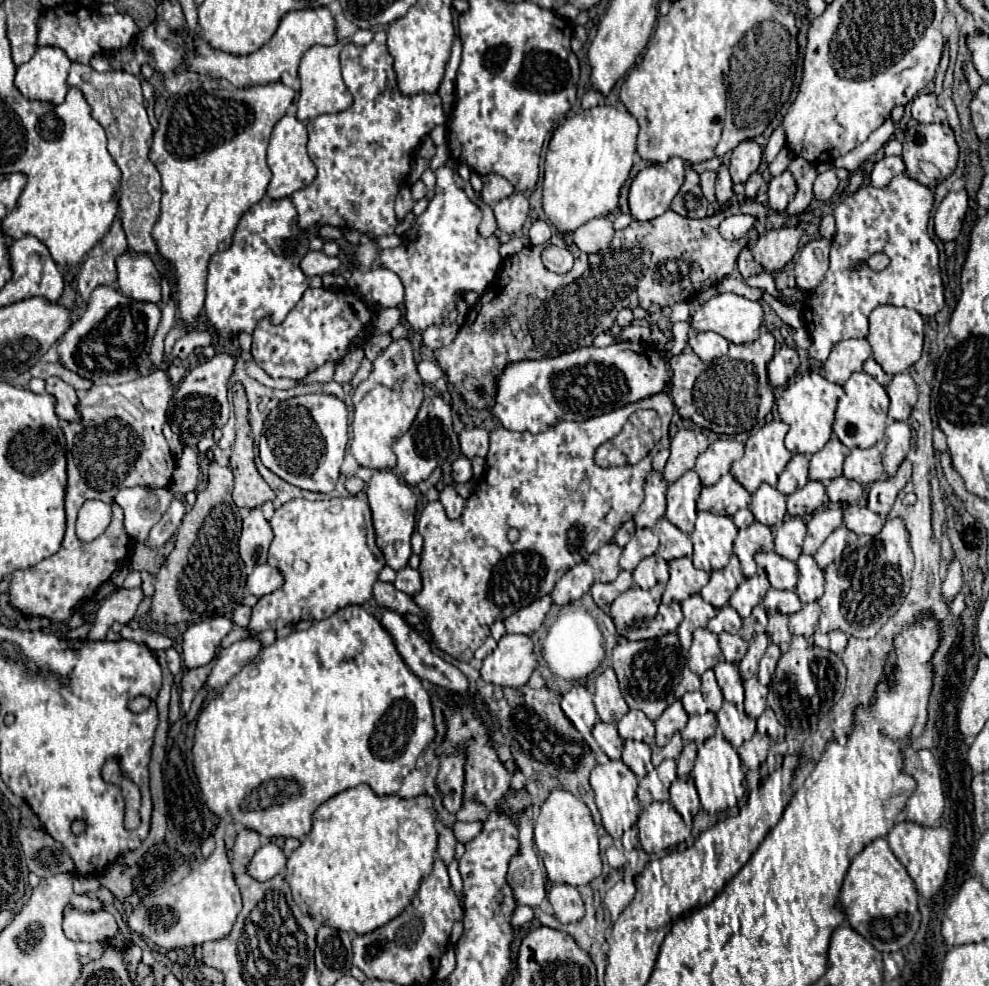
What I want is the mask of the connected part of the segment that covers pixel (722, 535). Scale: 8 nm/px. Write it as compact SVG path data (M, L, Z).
M699 512L695 530L691 534L691 542L695 548L693 564L705 572L725 568L733 554L735 536L737 528L729 516Z

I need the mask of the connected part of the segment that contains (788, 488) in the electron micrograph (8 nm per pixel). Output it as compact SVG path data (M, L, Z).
M795 454L789 464L785 466L783 474L779 476L777 490L785 496L793 494L795 490L803 488L807 484L807 468L809 468L809 458L805 454Z

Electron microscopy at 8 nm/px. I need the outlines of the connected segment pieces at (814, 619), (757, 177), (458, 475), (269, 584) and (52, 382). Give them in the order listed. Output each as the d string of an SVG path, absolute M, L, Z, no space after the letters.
M817 602L805 604L799 612L789 616L789 630L791 630L791 634L801 634L801 636L805 636L809 640L813 636L813 632L817 630L819 614L821 614L821 608L817 606Z
M755 172L749 180L747 180L747 184L745 184L745 196L747 198L755 198L755 194L759 192L759 186L763 184L763 178L761 178L761 174L759 172Z
M465 456L457 458L457 460L453 462L453 482L457 482L457 484L469 482L471 476L473 476L473 472L471 472L471 462L469 462L469 458L465 458Z
M261 564L261 566L255 566L255 570L247 576L245 588L253 596L261 598L261 596L267 596L273 590L277 590L281 584L283 584L281 572L277 568L271 568L269 564Z
M47 378L47 392L57 398L57 416L67 422L77 422L81 414L77 414L77 392L73 386L63 382L61 378Z

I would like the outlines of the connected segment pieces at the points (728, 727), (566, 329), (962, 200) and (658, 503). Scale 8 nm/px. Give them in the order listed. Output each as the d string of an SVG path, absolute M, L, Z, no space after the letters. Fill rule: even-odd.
M725 702L723 708L717 712L717 722L733 748L739 748L743 742L747 742L755 734L755 720L749 718L745 712L739 712L735 704Z
M667 210L665 214L647 222L633 220L627 228L615 232L613 240L605 250L601 250L601 254L585 254L577 250L577 246L569 246L569 252L575 256L575 264L565 274L553 274L543 266L543 244L527 246L521 252L507 256L497 278L493 280L493 286L489 286L489 290L485 290L485 294L469 308L455 340L435 350L439 366L445 368L449 380L471 408L489 408L495 396L495 378L507 364L519 360L551 358L581 346L589 346L597 334L607 332L613 326L621 308L641 306L645 312L653 314L665 306L697 298L703 290L715 286L727 274L731 274L743 242L729 242L719 234L717 228L723 218L725 214L721 212L701 220L691 220ZM497 320L503 320L501 326L493 326Z
M949 192L935 212L935 236L941 242L951 242L961 232L961 222L967 212L967 192Z
M651 470L645 482L645 500L639 506L637 514L633 516L639 528L653 528L657 520L665 514L665 492L667 492L667 482L663 474Z

